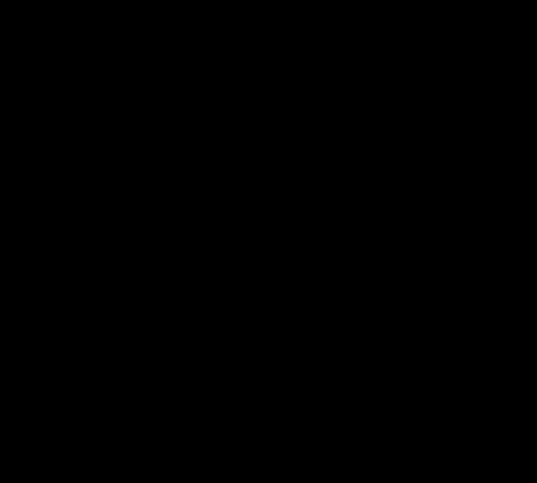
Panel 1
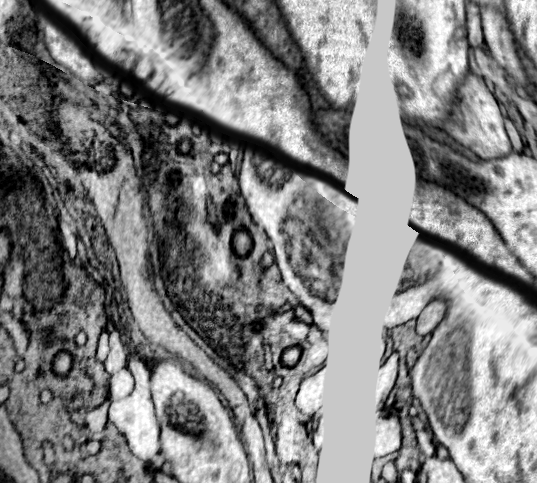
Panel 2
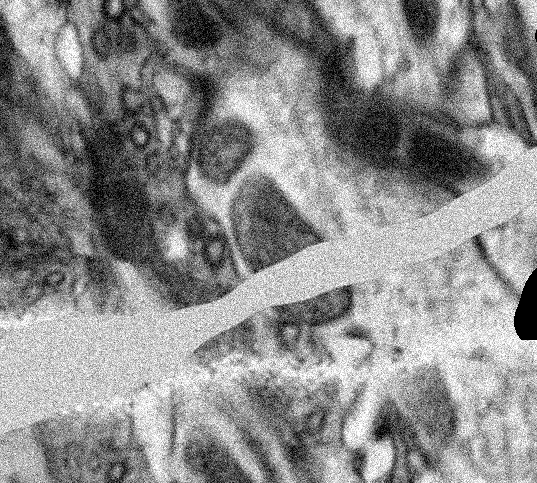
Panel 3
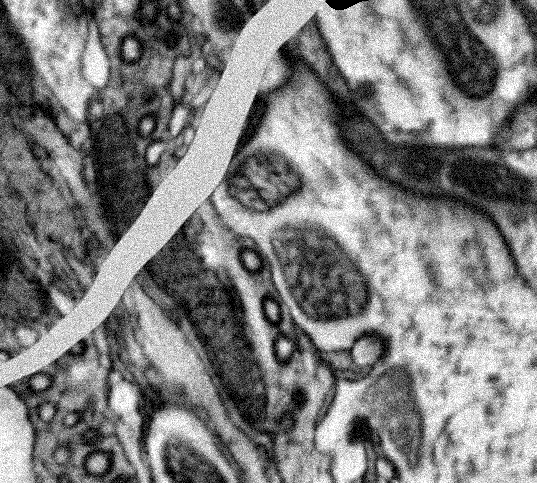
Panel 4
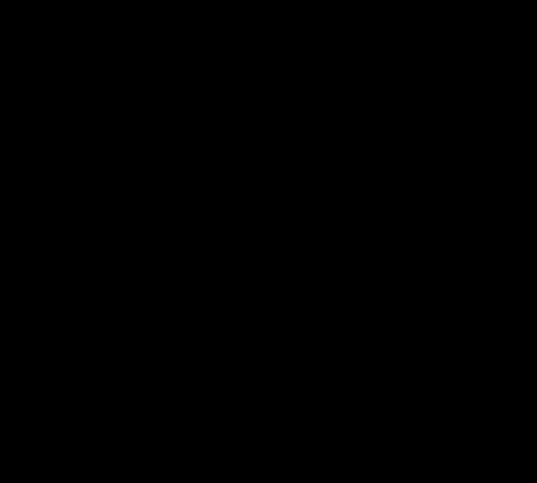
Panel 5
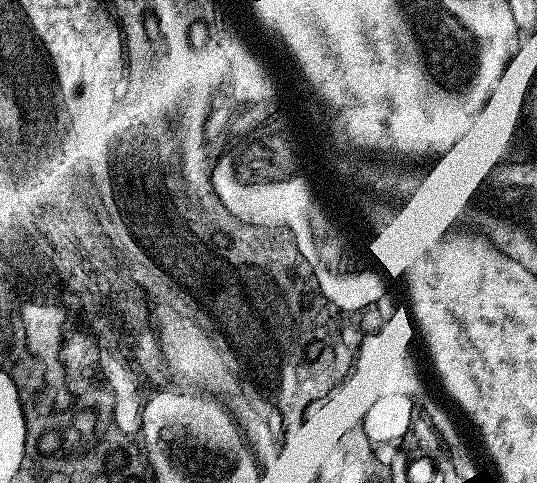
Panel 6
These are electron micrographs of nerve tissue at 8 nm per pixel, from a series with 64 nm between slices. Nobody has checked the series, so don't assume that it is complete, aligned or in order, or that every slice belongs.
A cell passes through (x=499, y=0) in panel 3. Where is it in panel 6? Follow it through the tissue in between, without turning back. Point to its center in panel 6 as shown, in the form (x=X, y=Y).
(x=522, y=1)

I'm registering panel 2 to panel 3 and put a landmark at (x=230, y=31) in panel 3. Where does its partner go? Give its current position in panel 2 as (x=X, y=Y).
(x=216, y=35)

